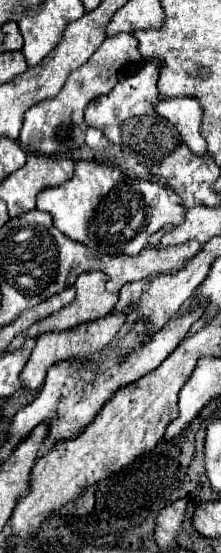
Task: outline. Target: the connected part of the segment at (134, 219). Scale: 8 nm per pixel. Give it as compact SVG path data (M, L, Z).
M76 162L74 178L58 188L38 194L36 208L48 212L54 226L74 242L96 244L102 254L138 256L148 238L164 224L176 226L184 218L184 206L172 204L168 190L156 182L124 176L118 168L86 162Z

